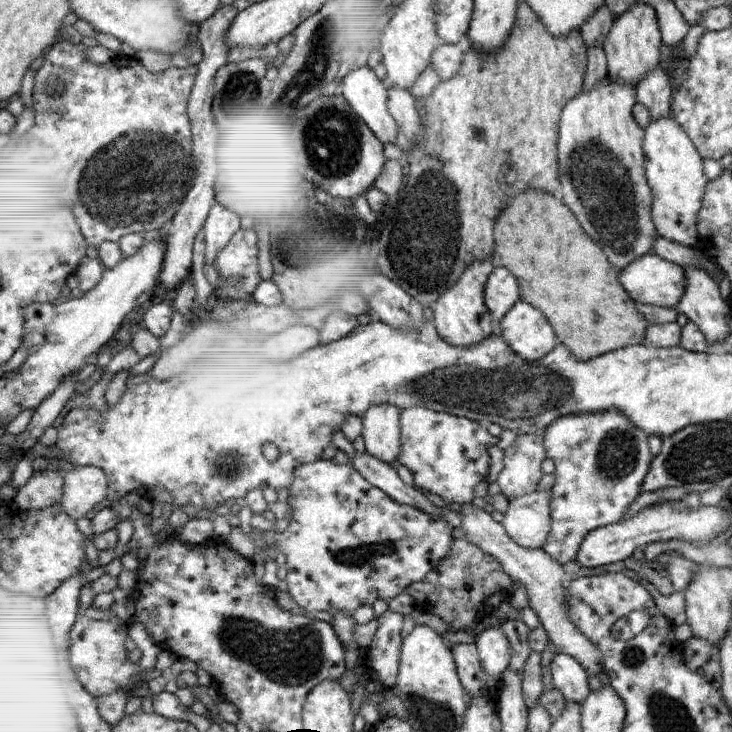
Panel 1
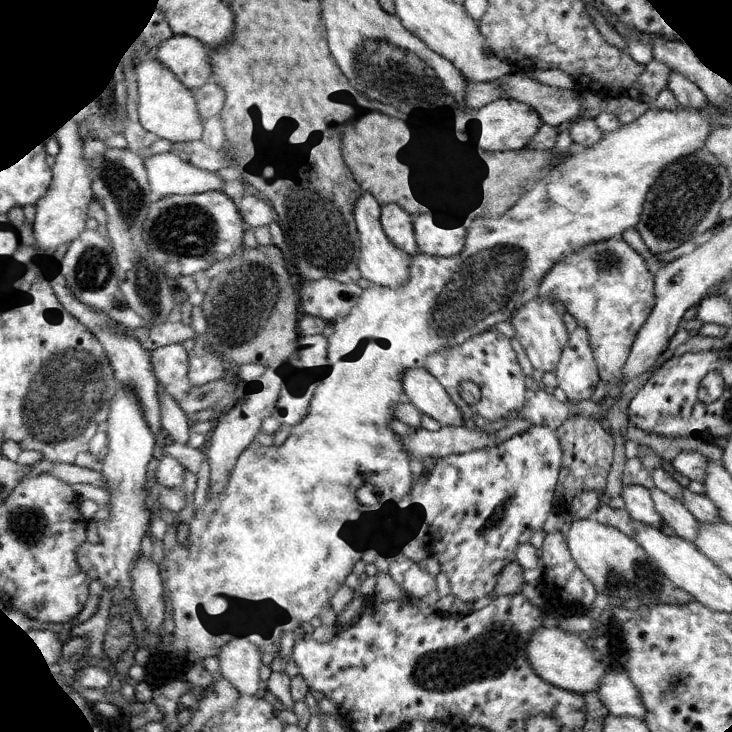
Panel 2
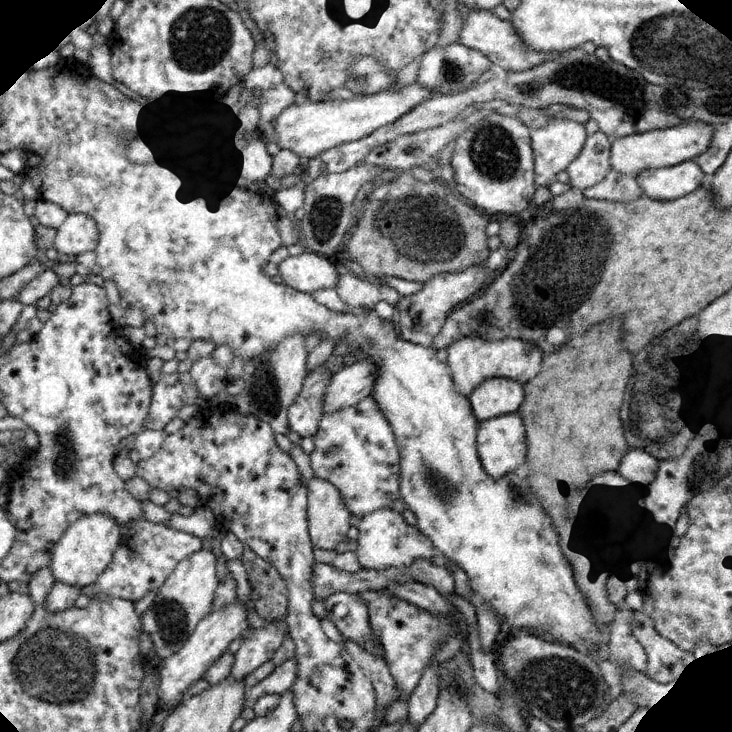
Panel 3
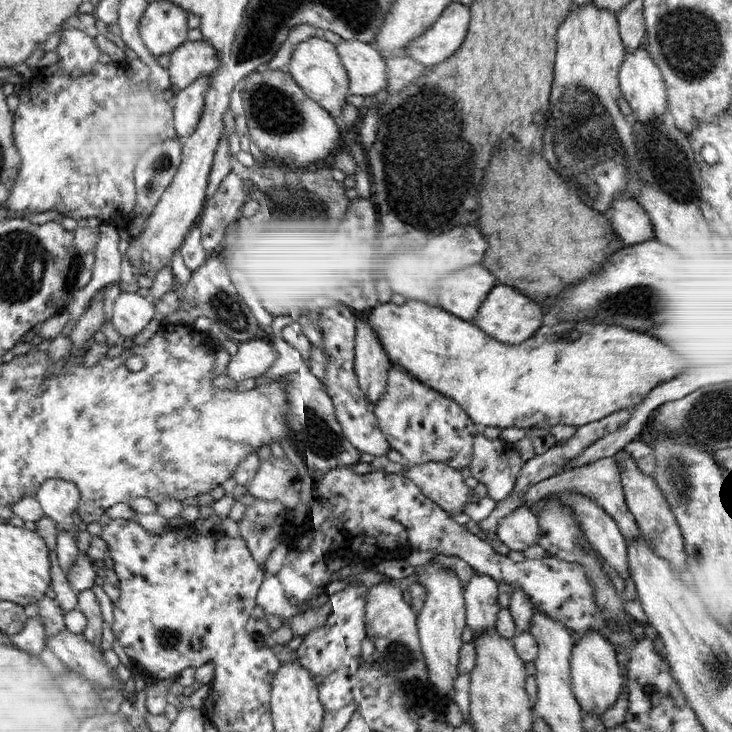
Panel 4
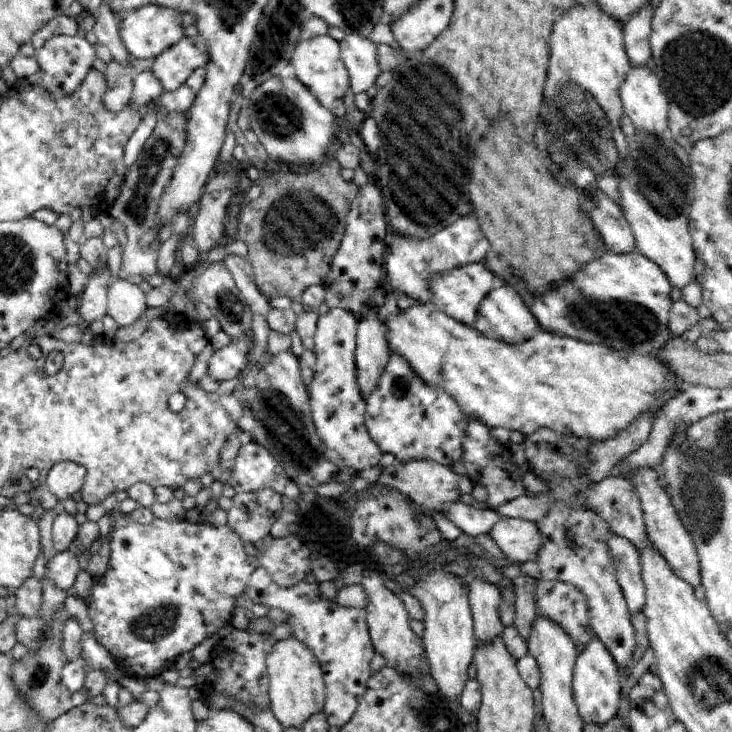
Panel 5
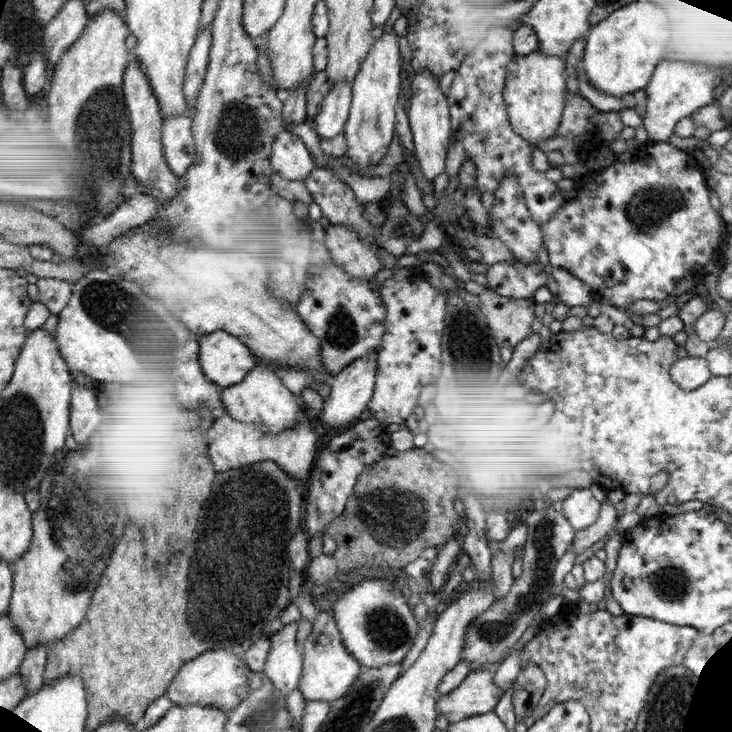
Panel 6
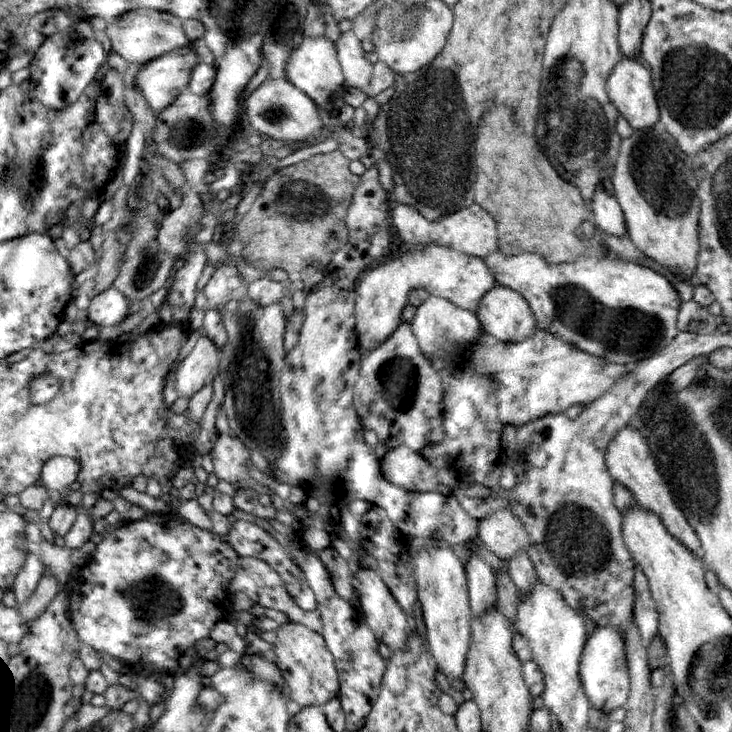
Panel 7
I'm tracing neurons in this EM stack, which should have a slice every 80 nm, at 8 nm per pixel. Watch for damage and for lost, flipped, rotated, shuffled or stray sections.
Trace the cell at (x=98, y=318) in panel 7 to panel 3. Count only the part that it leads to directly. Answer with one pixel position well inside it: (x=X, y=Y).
(x=254, y=163)

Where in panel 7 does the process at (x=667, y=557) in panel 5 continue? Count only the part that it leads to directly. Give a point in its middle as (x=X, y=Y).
(x=629, y=457)

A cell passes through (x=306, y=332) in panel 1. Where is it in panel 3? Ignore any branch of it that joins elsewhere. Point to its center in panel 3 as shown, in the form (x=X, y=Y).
(x=309, y=273)

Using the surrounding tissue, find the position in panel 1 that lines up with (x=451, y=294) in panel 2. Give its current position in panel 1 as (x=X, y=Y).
(x=484, y=378)

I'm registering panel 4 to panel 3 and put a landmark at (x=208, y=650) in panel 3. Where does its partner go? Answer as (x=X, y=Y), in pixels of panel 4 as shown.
(x=452, y=648)

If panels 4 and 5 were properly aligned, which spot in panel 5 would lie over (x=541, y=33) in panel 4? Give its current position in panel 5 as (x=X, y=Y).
(x=537, y=32)

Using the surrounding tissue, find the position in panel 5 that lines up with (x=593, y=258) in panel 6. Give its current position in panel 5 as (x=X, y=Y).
(x=190, y=549)

